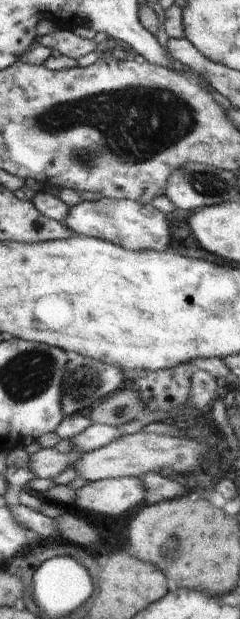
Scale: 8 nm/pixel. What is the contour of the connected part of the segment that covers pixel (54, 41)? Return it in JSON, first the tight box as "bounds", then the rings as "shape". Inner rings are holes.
{"bounds":[44,29,101,61],"shape":[[[56,29],[54,33],[44,38],[44,46],[57,50],[61,55],[78,61],[84,55],[92,52],[101,52],[101,47],[93,42],[76,36],[72,31]]]}

